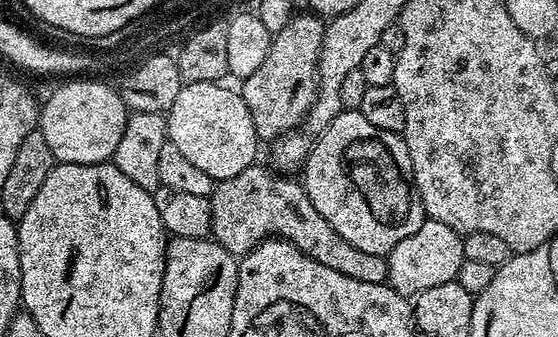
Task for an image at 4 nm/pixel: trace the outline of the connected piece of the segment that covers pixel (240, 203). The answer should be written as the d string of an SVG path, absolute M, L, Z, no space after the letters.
M253 164L238 176L230 176L217 181L212 189L212 233L211 237L226 252L237 256L249 254L256 246L269 238L283 238L294 244L306 256L350 276L350 280L362 280L365 284L385 284L388 281L388 259L383 254L362 252L354 248L350 240L338 236L330 228L330 220L310 204L310 196L299 181L291 182L291 177L275 169Z

